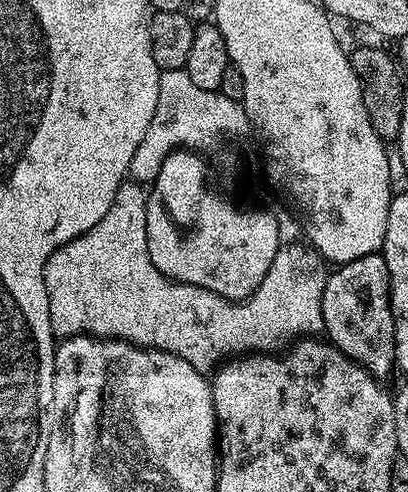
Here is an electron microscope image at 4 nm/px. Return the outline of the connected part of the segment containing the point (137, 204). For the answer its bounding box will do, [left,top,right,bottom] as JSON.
[46,183,326,374]

